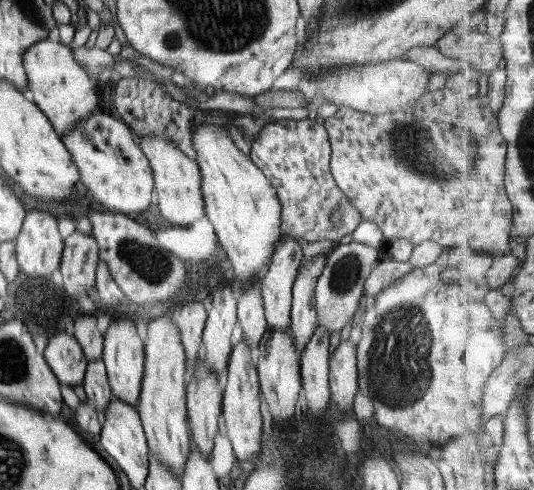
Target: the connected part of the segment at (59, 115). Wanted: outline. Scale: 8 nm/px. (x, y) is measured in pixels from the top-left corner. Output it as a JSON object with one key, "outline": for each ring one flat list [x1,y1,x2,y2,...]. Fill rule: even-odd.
{"outline":[[49,36,32,44,23,55,23,67,27,74,27,94,30,100,46,114,54,131,62,138,72,133,77,125,99,112,97,81,88,76,86,70,74,58,69,45,64,45,55,36]]}

